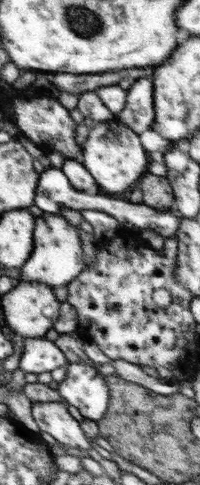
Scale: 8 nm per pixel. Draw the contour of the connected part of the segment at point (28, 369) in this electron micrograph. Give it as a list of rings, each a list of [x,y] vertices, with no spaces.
[[[45,337],[24,339],[24,351],[19,359],[19,368],[25,373],[39,375],[40,373],[55,371],[63,367],[67,355]]]

